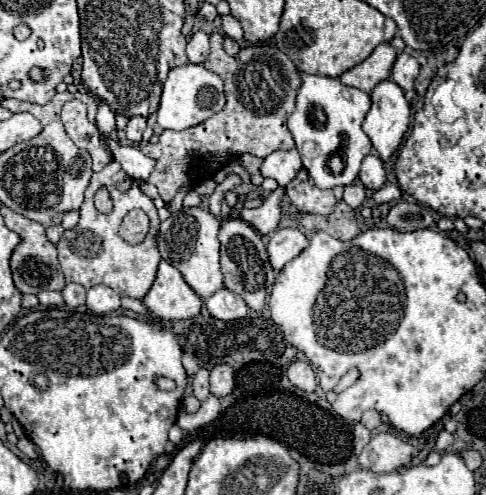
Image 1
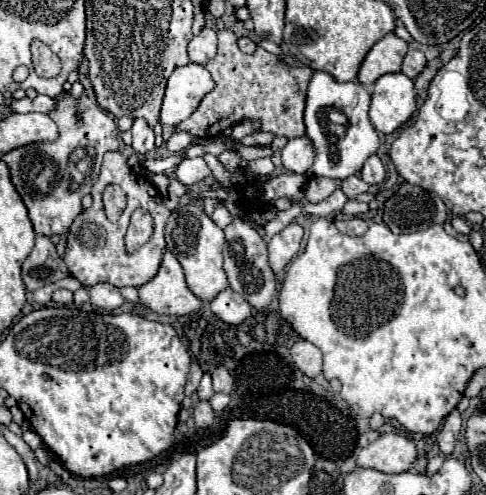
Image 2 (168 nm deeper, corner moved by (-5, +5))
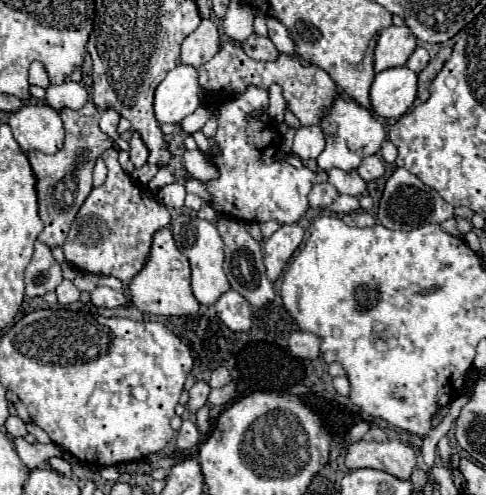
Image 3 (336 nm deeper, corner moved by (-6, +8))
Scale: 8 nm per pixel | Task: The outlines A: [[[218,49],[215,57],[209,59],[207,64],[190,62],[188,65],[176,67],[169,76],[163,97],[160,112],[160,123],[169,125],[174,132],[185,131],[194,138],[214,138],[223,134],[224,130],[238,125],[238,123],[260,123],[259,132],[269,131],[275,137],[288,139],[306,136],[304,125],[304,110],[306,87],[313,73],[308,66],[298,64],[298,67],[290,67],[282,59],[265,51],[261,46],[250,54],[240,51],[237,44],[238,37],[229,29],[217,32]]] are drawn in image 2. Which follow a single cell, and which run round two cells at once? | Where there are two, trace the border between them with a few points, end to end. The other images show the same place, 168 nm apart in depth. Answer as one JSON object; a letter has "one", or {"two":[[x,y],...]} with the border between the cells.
{"A":{"two":[[204,64],[215,85],[200,101],[195,110],[173,127]]}}

